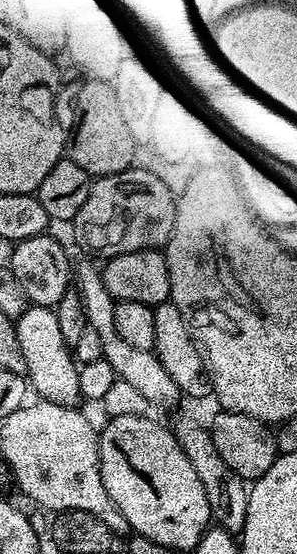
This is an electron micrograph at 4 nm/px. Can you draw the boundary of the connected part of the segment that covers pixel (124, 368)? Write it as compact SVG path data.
M81 262L78 266L76 263L75 266L75 289L81 295L88 326L95 328L95 332L99 335L99 341L103 344L101 356L107 360L107 364L111 364L111 368L118 378L127 380L127 384L134 386L143 396L143 400L149 402L150 407L157 409L158 406L161 410L169 410L177 401L182 401L183 395L179 384L175 384L175 380L171 380L167 368L163 368L163 364L159 364L159 360L152 350L131 348L131 344L127 344L127 340L123 340L123 336L119 336L119 332L115 330L117 302L111 296L111 292L107 292L107 284L103 280L101 271L102 267L96 266L93 262Z

